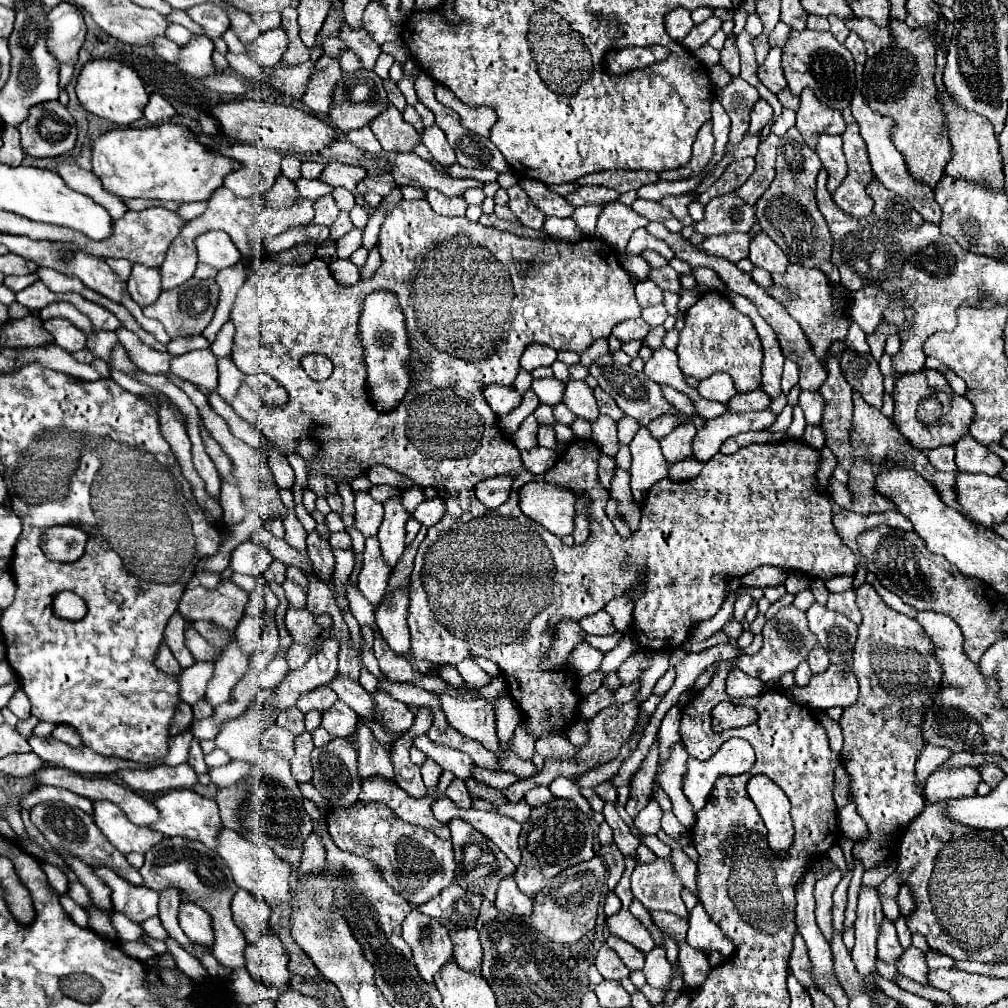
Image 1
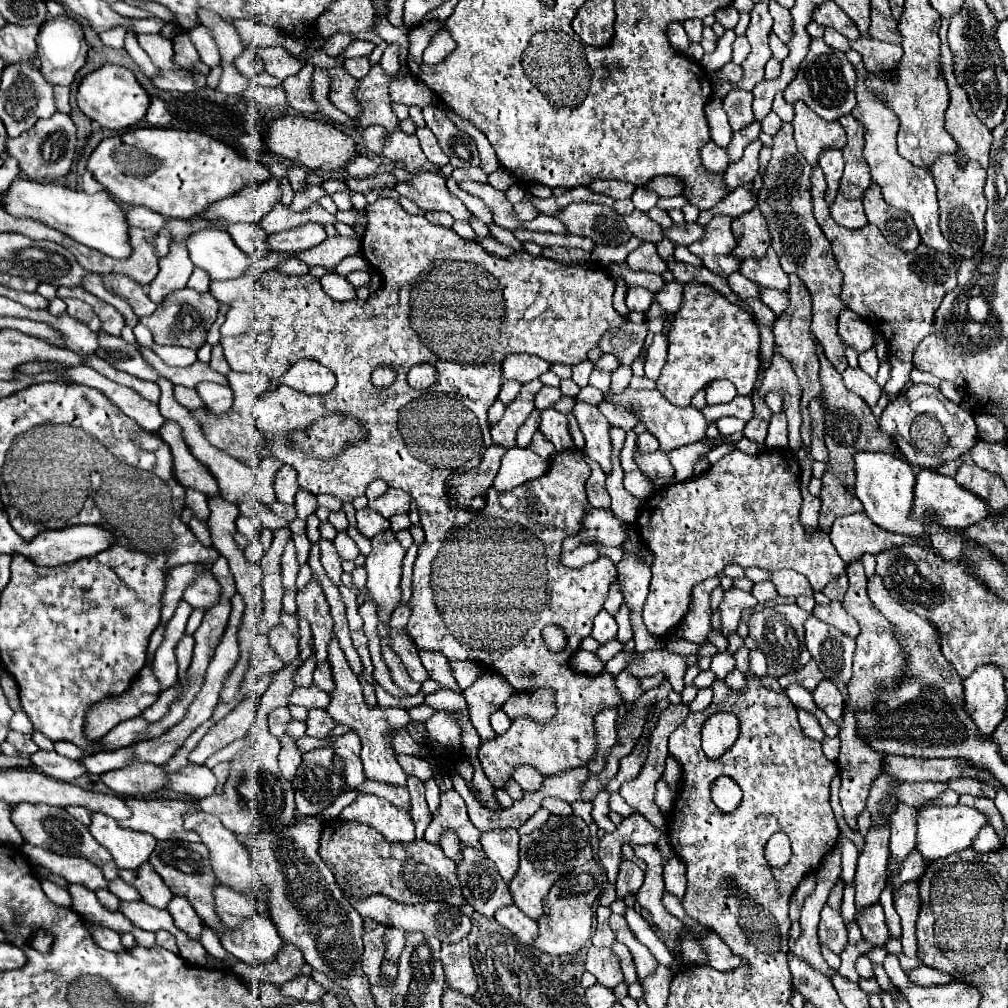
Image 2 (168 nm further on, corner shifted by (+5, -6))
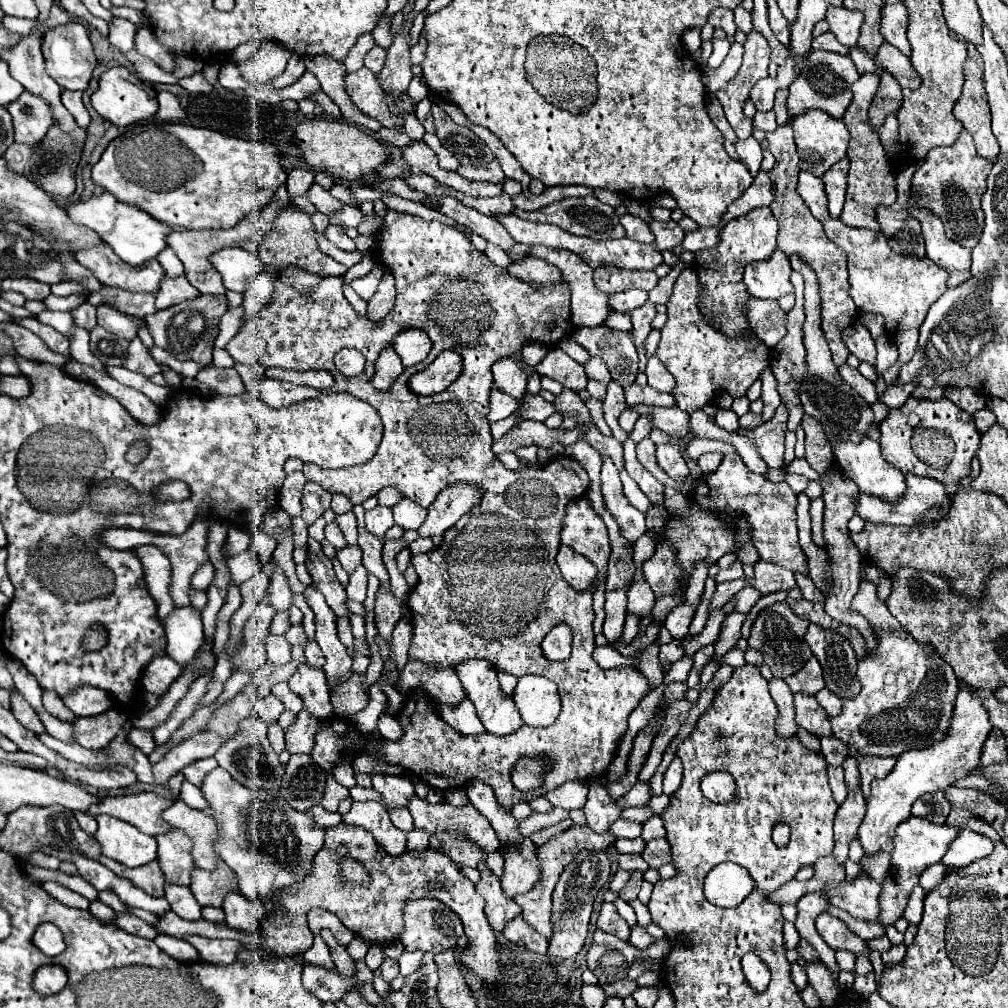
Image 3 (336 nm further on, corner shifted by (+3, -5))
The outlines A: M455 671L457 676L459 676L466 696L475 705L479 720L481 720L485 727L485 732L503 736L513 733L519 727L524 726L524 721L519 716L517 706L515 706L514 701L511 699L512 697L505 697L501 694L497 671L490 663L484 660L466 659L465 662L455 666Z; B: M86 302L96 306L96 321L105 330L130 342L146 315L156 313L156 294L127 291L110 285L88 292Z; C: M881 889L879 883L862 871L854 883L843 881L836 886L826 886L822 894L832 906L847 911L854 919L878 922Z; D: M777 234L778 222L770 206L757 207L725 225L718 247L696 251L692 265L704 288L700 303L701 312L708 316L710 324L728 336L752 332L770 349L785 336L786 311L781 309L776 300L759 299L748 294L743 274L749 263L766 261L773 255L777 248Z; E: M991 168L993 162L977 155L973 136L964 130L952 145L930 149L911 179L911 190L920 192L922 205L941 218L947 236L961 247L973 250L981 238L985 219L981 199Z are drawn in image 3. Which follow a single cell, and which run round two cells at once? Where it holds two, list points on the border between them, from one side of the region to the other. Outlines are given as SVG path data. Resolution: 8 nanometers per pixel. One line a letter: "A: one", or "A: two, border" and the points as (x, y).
A: one
B: two, border (96, 306), (101, 303), (109, 304), (126, 314), (143, 318)
C: one
D: two, border (748, 294), (743, 303), (743, 310), (752, 331)
E: one

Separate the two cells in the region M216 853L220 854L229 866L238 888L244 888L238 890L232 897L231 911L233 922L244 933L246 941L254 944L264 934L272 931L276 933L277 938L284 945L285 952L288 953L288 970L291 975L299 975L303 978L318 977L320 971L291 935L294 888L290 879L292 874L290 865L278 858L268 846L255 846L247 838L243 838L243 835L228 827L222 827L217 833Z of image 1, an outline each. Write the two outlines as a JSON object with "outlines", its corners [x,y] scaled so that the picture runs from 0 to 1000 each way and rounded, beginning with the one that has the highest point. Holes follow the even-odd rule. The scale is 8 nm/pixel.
{"outlines":[[[[220,820],[219,824],[215,826],[214,846],[218,847],[218,850],[227,859],[227,863],[229,863],[230,870],[232,875],[236,877],[236,881],[246,883],[246,886],[260,891],[268,899],[269,911],[267,918],[269,924],[274,926],[275,931],[282,938],[283,944],[286,945],[286,962],[289,964],[289,967],[297,967],[301,970],[315,969],[317,963],[315,963],[312,954],[308,952],[308,949],[298,941],[298,938],[294,937],[289,928],[292,881],[288,872],[288,867],[290,867],[288,858],[276,851],[266,839],[253,839],[245,831],[241,831],[241,828],[236,827],[233,823],[226,822],[226,820]]],[[[236,883],[232,887],[229,904],[232,917],[242,926],[245,935],[252,937],[269,924],[268,899],[260,891],[246,886],[246,883]]]]}

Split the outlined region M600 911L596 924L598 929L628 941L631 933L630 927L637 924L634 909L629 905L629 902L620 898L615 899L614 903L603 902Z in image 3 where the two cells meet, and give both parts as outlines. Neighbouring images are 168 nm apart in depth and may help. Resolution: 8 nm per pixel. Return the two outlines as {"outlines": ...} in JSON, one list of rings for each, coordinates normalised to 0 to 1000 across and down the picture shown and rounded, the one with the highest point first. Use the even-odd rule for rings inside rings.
{"outlines":[[[[613,891],[610,892],[608,898],[609,901],[611,901],[612,906],[620,912],[621,916],[624,917],[625,920],[632,917],[629,902],[627,902],[626,898],[624,898],[624,895],[620,895],[618,892]]],[[[598,895],[595,904],[591,917],[593,922],[600,924],[600,926],[606,926],[614,932],[623,934],[626,926],[625,918],[612,906],[608,895]]]]}

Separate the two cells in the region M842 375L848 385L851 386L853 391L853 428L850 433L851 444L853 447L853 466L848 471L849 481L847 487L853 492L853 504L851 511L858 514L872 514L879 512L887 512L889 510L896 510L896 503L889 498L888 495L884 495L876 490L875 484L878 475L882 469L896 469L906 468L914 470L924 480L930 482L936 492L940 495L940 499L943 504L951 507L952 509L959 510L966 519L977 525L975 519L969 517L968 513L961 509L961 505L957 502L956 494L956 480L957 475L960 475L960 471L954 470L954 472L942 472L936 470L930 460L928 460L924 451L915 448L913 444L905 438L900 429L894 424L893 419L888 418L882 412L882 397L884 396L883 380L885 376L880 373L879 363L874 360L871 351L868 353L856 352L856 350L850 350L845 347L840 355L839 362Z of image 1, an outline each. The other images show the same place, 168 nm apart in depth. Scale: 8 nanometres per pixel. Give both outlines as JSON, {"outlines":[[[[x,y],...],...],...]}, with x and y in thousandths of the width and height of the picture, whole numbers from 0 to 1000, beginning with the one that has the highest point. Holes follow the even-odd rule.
{"outlines":[[[[838,344],[833,352],[832,362],[844,387],[852,388],[856,397],[873,407],[878,390],[878,373],[873,370],[872,360],[867,357],[864,348],[854,350]]],[[[846,388],[846,425],[843,430],[844,440],[846,443],[846,462],[841,467],[842,477],[840,483],[846,488],[846,500],[844,507],[851,510],[865,510],[872,508],[880,508],[882,506],[889,506],[889,499],[882,494],[881,491],[877,491],[869,486],[868,480],[871,471],[875,465],[889,465],[899,464],[907,466],[917,476],[923,478],[929,488],[933,491],[933,495],[936,500],[943,503],[944,505],[951,506],[958,515],[969,521],[967,515],[961,513],[960,509],[953,505],[953,501],[949,498],[948,490],[948,476],[949,471],[952,471],[952,467],[946,466],[946,468],[935,468],[929,466],[923,456],[921,456],[917,447],[908,444],[906,440],[898,435],[893,426],[887,421],[886,416],[881,415],[875,409],[867,405],[864,401],[861,401],[853,393],[852,388]]]]}

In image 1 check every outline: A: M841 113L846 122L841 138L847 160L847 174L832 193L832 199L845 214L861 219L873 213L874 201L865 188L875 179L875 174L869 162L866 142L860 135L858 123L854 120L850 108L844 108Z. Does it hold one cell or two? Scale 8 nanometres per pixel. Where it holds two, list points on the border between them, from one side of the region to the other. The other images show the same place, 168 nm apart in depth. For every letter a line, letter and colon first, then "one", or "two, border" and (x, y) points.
A: one

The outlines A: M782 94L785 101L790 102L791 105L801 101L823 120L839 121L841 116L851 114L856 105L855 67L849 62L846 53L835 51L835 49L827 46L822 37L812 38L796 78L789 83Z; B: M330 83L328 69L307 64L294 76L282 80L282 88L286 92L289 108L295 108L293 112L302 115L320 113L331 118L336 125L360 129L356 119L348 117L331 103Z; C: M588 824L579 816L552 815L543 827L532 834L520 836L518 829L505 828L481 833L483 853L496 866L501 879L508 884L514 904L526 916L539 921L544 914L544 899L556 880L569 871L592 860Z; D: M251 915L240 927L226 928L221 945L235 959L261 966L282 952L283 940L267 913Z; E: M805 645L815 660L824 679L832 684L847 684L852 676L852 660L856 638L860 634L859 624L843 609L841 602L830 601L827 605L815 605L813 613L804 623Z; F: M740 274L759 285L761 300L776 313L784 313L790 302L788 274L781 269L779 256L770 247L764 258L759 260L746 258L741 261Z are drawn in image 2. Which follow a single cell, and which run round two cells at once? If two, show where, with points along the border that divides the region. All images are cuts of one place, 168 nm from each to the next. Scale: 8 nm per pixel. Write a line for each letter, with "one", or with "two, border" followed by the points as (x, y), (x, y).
A: one
B: two, border (314, 67), (311, 75), (311, 96), (319, 112)
C: two, border (520, 836), (518, 842), (519, 864), (508, 885)
D: one
E: two, border (812, 615), (834, 625), (846, 635), (855, 639)
F: two, border (760, 288), (768, 287), (787, 291)

